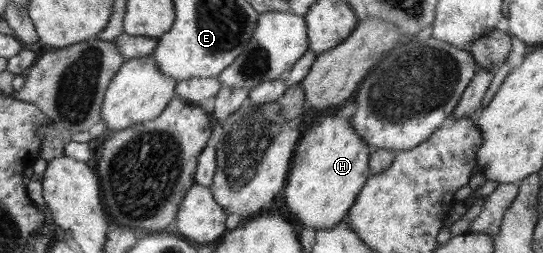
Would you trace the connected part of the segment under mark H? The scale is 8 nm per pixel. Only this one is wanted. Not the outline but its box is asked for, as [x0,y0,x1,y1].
[283,111,371,230]

